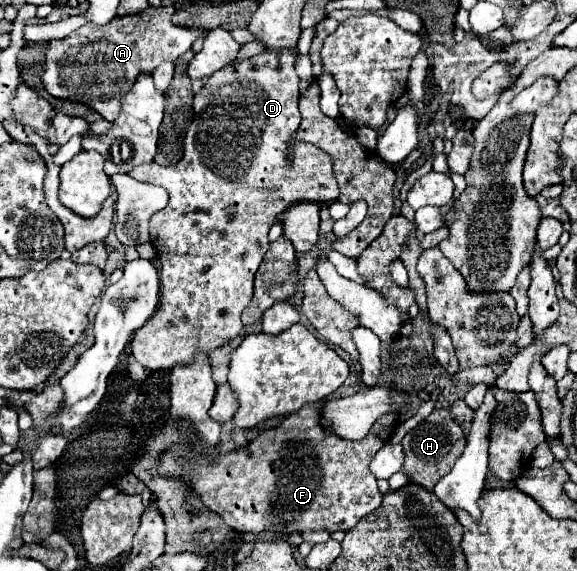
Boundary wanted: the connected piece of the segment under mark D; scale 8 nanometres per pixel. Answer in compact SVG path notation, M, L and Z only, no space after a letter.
M276 49L276 51L264 51L252 59L246 59L238 65L228 65L220 71L216 71L214 75L210 75L208 83L194 95L194 119L186 131L184 137L184 155L176 165L158 165L158 163L148 163L142 167L132 169L128 175L134 177L136 181L142 183L150 183L150 185L160 185L168 191L170 195L170 203L152 215L150 219L150 243L156 249L156 255L160 259L160 305L156 309L156 313L140 327L132 333L132 341L130 341L130 349L132 355L136 357L136 361L140 361L144 367L156 371L156 369L172 369L176 365L190 365L196 357L196 353L212 353L214 349L218 349L220 345L226 345L228 341L232 341L240 331L242 331L242 321L240 315L242 311L248 307L250 299L252 299L252 283L254 283L254 273L258 271L258 265L264 259L264 253L268 251L268 231L270 227L278 221L278 215L284 213L292 203L298 201L312 201L312 203L332 203L338 199L338 183L334 179L332 173L332 161L330 157L322 151L316 149L312 143L306 141L296 141L296 129L302 121L300 109L298 109L298 101L300 101L300 79L296 75L296 63L298 59L298 49Z

